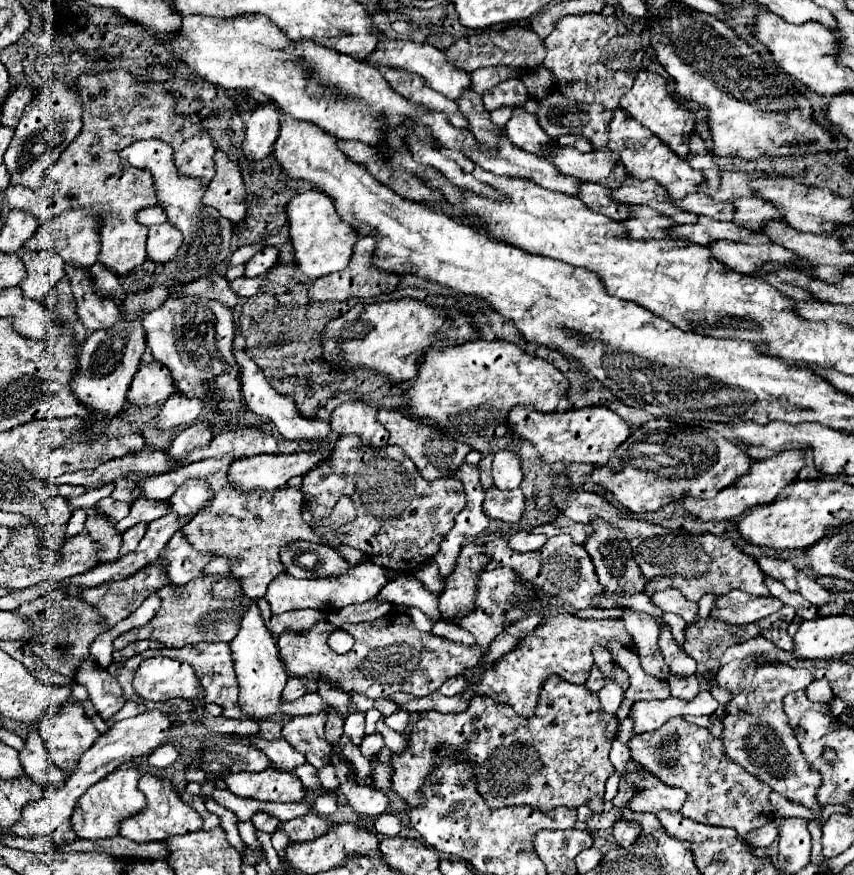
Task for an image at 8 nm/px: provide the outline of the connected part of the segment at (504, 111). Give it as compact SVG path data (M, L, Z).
M503 106L503 108L495 110L495 112L491 112L491 122L493 122L495 126L503 128L503 126L507 124L507 120L511 118L511 110L513 110L513 108L507 108L507 106Z

